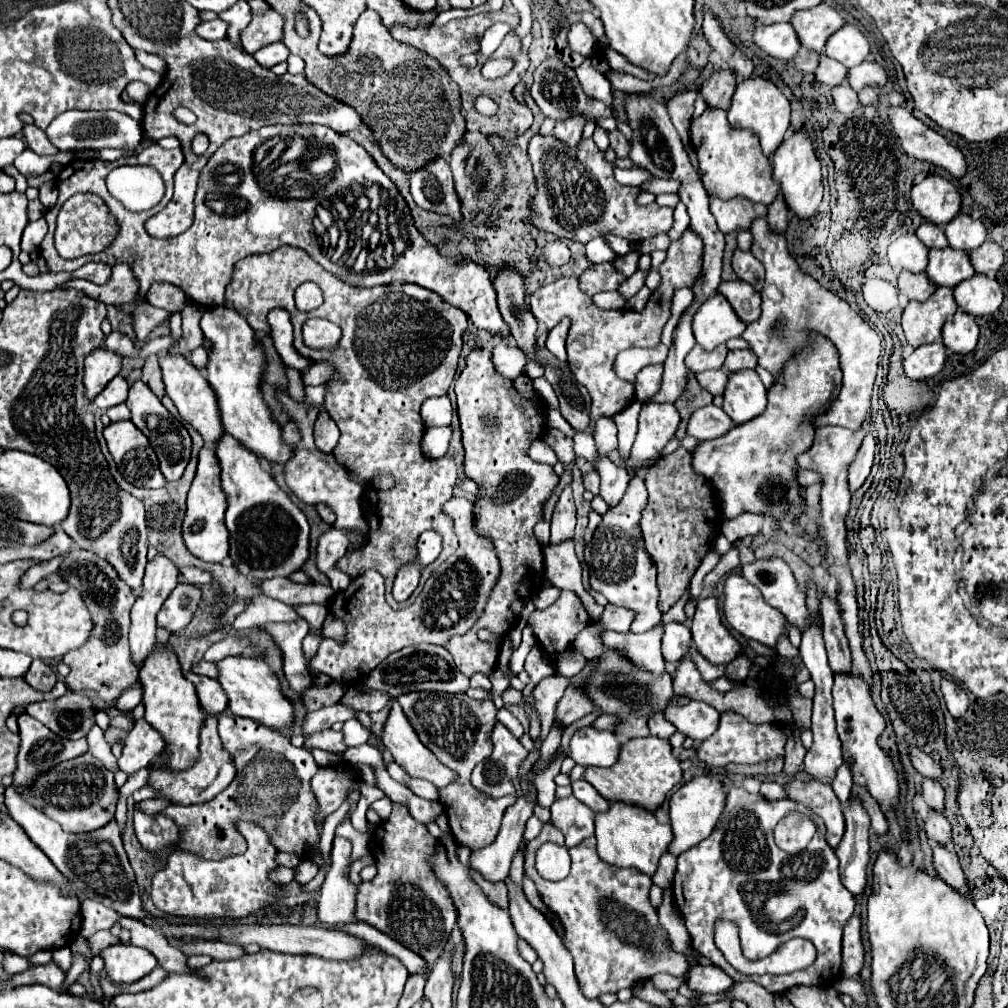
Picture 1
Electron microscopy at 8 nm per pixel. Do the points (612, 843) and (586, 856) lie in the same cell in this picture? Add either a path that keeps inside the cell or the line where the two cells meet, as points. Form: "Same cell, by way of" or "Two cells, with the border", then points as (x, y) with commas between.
Two cells, with the border (594, 835), (597, 853), (599, 859), (603, 860), (603, 863), (611, 864), (618, 868), (631, 868), (652, 879)

